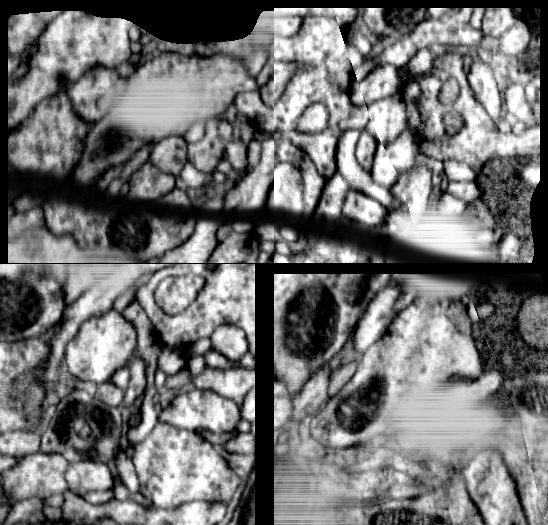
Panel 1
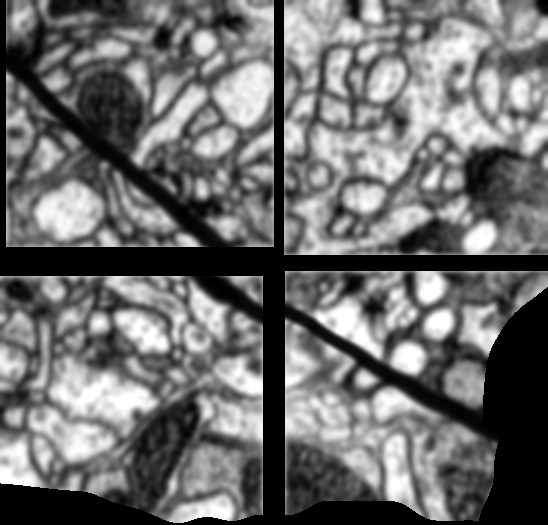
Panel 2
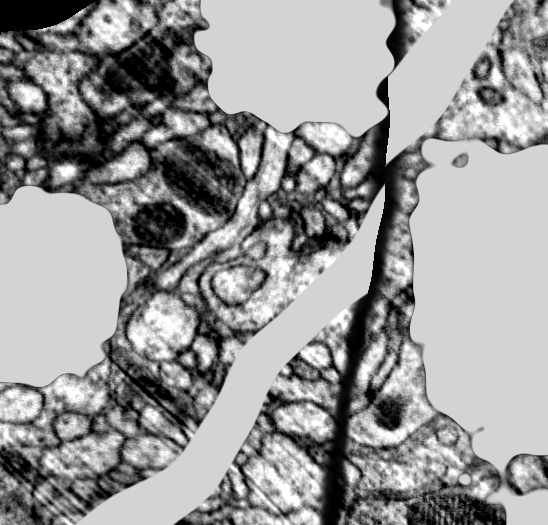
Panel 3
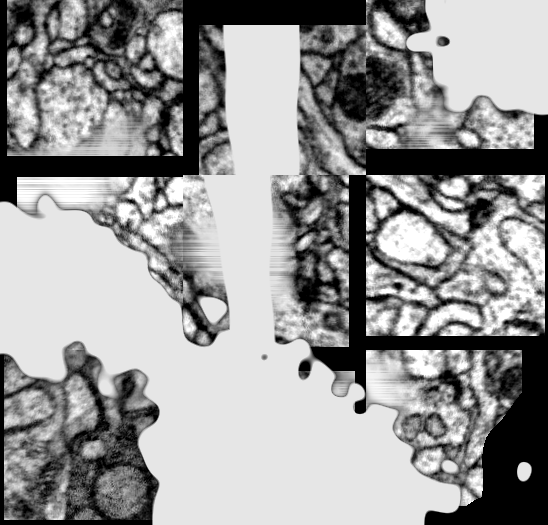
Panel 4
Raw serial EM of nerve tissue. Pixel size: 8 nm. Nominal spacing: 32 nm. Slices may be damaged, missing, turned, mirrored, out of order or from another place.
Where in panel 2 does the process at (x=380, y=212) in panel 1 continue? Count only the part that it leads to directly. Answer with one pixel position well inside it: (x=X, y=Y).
(x=337, y=114)

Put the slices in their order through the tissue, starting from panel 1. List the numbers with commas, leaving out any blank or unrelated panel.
1, 4, 3, 2

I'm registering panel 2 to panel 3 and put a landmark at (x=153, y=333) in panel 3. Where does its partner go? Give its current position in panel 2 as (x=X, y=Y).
(x=57, y=216)

